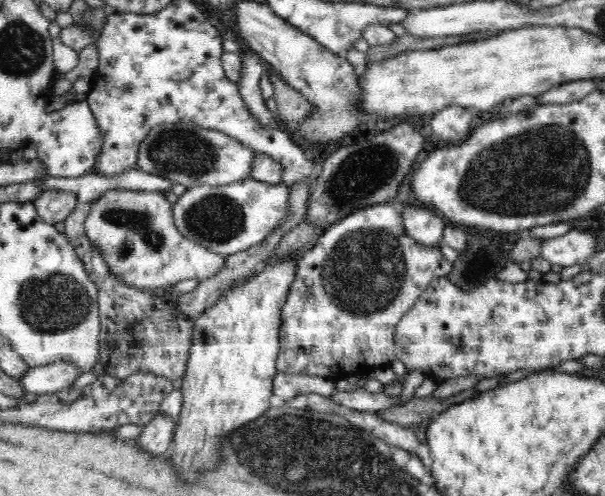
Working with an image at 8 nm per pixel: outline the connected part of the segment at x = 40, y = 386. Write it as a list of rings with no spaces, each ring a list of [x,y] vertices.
[[[64,361],[51,363],[47,366],[28,368],[17,382],[34,397],[39,394],[54,394],[55,391],[68,388],[68,385],[78,377],[75,363]]]

